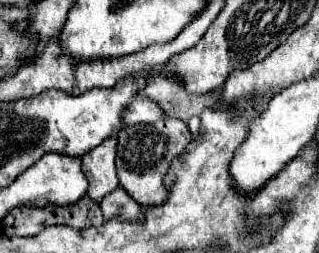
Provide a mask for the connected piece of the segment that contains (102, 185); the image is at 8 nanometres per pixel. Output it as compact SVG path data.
M108 138L100 146L84 154L82 166L90 182L88 196L94 202L100 202L104 194L120 186L120 180L116 178L116 138Z

